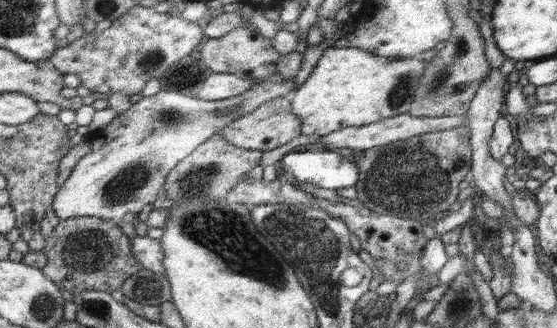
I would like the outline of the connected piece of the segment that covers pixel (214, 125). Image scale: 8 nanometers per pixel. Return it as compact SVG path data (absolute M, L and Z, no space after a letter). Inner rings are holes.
M278 72L261 84L253 84L251 90L245 91L245 94L220 101L201 100L195 96L189 96L187 92L164 91L163 89L153 97L143 97L129 110L119 114L103 130L89 135L90 151L81 157L67 181L60 186L60 191L52 203L55 214L59 220L87 217L105 219L117 225L121 222L132 223L135 213L139 213L147 203L157 199L157 193L161 185L165 183L165 177L168 177L169 171L173 171L182 160L188 158L193 151L204 145L209 138L219 134L235 119L252 113L273 99L290 97L294 93L292 91L294 87L294 81L285 80Z

